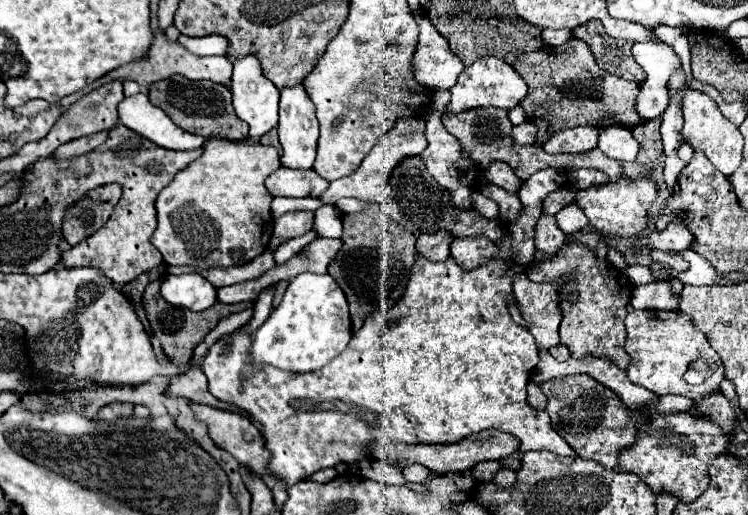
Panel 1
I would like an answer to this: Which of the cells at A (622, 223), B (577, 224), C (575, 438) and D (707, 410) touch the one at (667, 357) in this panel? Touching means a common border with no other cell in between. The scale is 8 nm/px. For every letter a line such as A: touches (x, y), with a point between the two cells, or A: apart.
A: apart
B: apart
C: touches (675, 394)
D: touches (705, 395)

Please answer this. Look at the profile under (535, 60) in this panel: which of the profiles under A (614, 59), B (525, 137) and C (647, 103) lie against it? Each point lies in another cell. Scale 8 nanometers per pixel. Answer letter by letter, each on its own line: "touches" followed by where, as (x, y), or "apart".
A: touches (601, 67)
B: touches (536, 129)
C: touches (635, 107)

